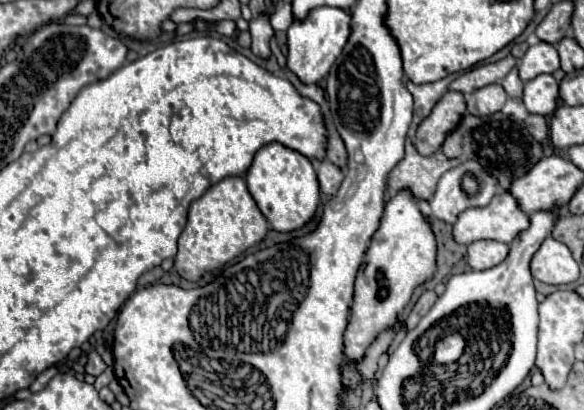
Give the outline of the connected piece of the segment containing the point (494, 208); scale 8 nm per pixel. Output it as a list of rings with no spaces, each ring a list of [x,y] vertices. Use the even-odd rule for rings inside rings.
[[[498,192],[488,206],[470,208],[468,212],[464,212],[464,216],[460,216],[460,220],[454,224],[452,232],[454,232],[456,242],[460,244],[472,244],[476,240],[498,240],[498,242],[510,244],[518,234],[528,230],[528,226],[530,226],[530,218],[520,208],[516,198],[510,192]]]

